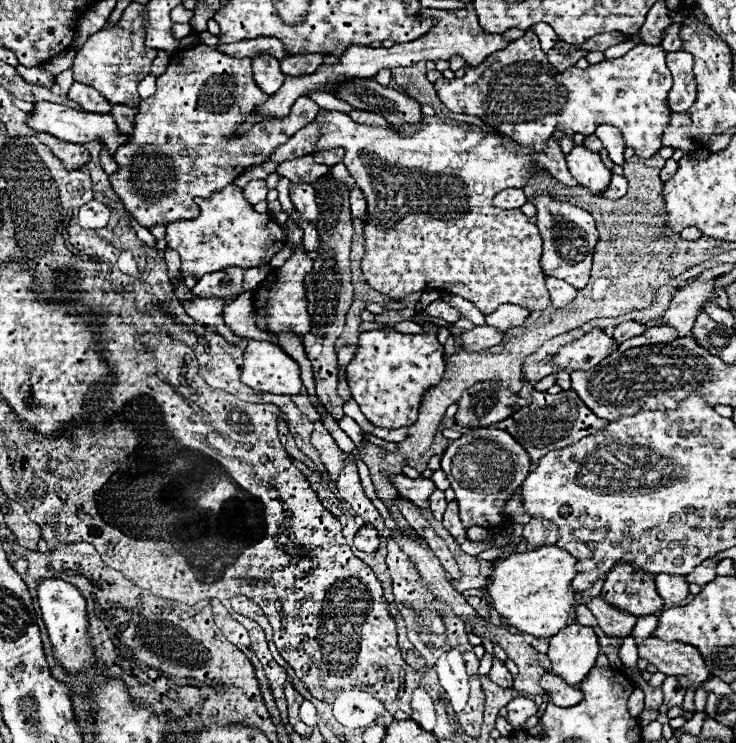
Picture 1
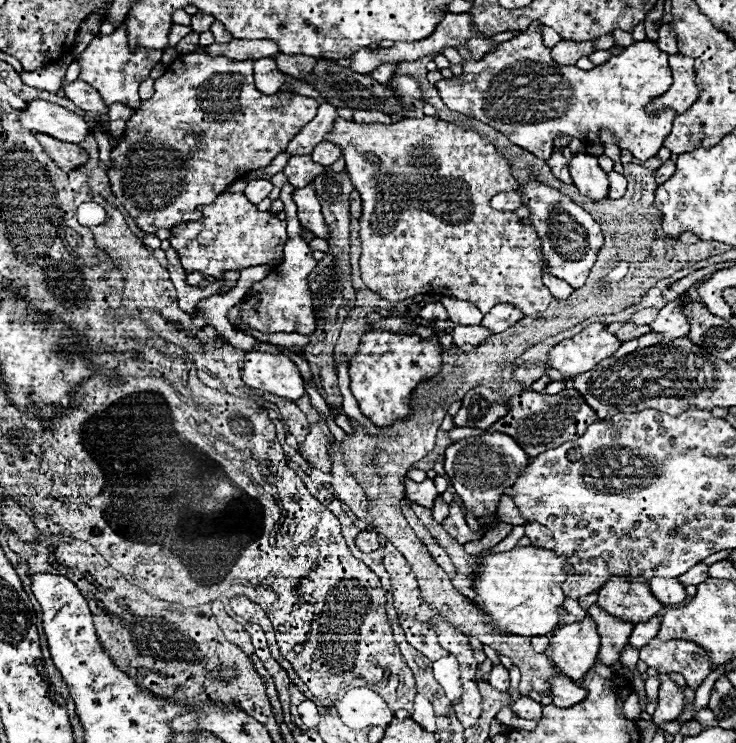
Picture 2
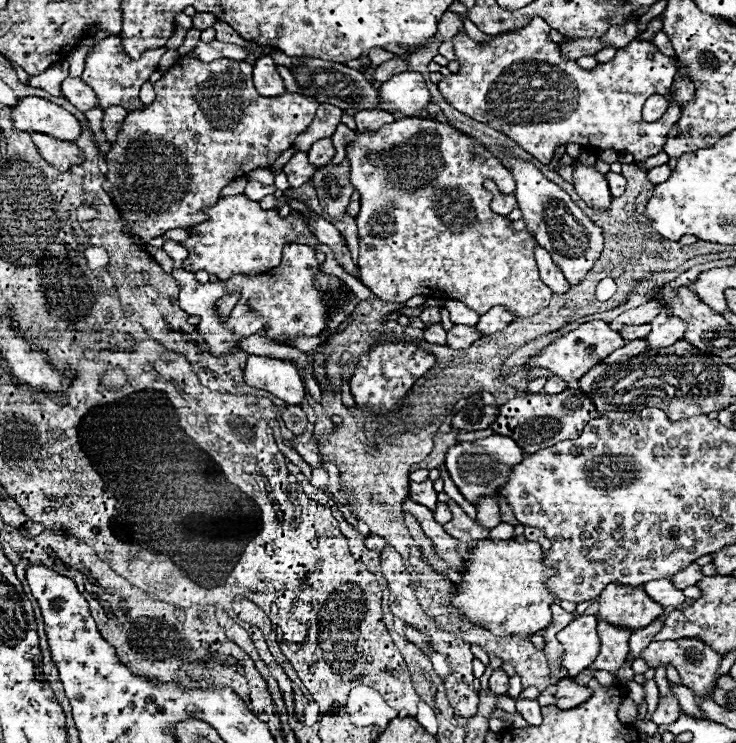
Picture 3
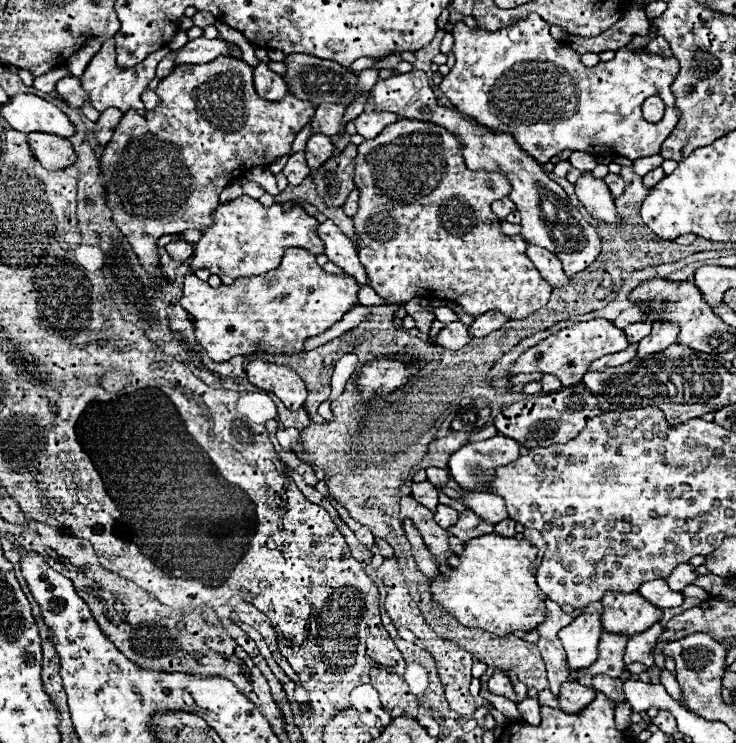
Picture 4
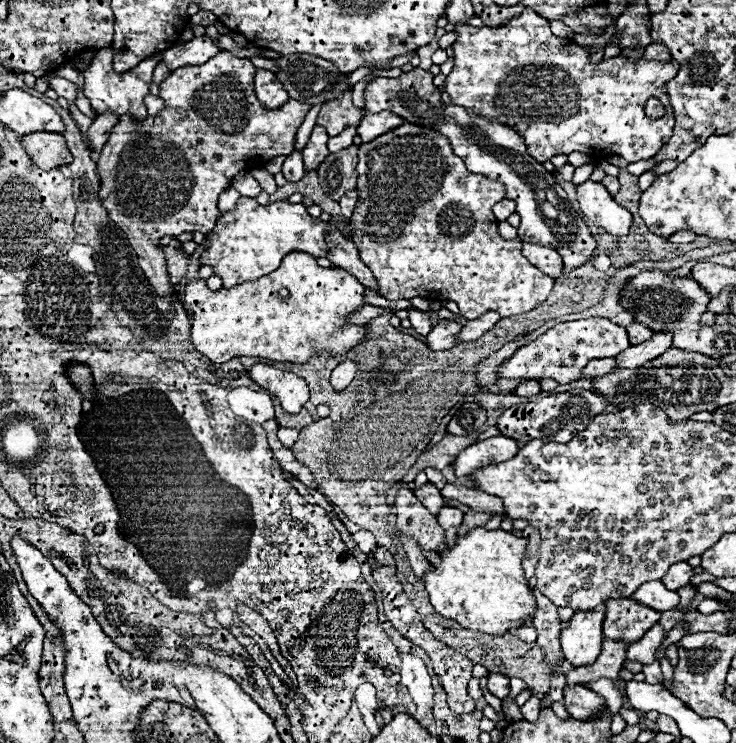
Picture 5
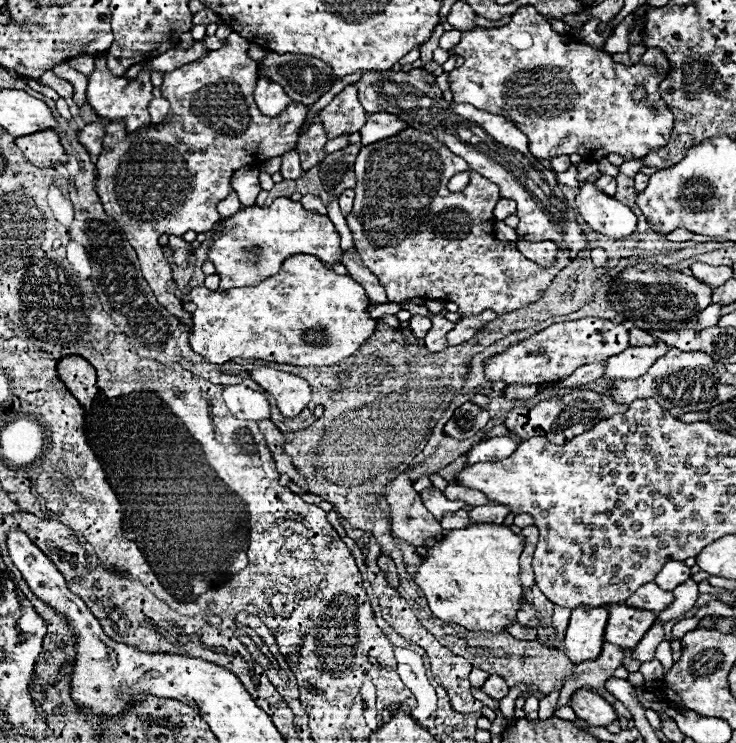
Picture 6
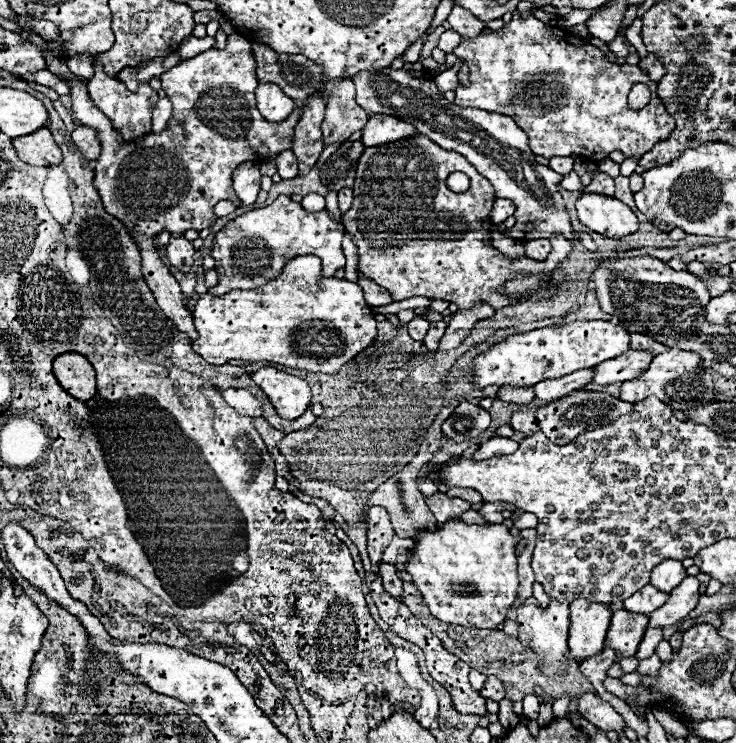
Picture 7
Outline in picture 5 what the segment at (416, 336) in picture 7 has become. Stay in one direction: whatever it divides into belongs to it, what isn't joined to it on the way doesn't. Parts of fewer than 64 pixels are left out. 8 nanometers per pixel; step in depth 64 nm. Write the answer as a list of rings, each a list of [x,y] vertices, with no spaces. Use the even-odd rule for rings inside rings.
[[[410,310],[410,316],[408,320],[412,322],[412,328],[420,334],[420,336],[426,336],[432,328],[432,322],[430,322],[430,316],[428,312],[422,312],[422,310]]]

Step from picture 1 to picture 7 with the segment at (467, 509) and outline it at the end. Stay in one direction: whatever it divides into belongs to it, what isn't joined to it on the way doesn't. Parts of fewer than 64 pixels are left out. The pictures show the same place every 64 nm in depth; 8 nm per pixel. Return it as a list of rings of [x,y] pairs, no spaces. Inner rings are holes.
[[[494,436],[490,440],[486,440],[484,444],[480,444],[480,448],[476,450],[476,458],[484,460],[484,458],[492,458],[492,456],[504,456],[504,454],[512,454],[516,450],[518,442],[510,440],[510,438],[500,438]]]

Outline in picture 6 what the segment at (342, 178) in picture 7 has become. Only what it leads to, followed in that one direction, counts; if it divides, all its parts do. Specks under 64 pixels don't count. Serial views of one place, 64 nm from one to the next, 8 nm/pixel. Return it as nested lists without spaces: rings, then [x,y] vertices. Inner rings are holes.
[[[350,144],[330,156],[326,156],[318,168],[320,168],[320,178],[324,184],[324,190],[328,190],[332,196],[340,196],[346,188],[356,186],[356,176],[354,176],[354,162],[360,152],[362,144]]]

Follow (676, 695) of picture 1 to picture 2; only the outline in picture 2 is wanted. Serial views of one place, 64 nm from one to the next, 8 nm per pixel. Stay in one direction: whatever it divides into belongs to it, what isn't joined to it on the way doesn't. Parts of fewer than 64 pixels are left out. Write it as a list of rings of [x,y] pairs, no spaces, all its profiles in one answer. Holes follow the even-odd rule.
[[[660,674],[660,696],[658,696],[658,706],[652,714],[652,720],[662,726],[664,722],[676,720],[684,710],[684,696],[682,688],[676,686],[670,676]]]

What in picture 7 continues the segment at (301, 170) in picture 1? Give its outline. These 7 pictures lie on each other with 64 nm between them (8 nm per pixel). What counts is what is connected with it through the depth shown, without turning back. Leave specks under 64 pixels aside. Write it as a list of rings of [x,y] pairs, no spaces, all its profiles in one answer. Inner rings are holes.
[[[284,150],[284,152],[276,154],[276,156],[268,156],[268,160],[276,162],[278,174],[284,180],[290,180],[290,178],[296,178],[298,176],[298,164],[296,164],[296,158],[294,158],[292,150]]]

